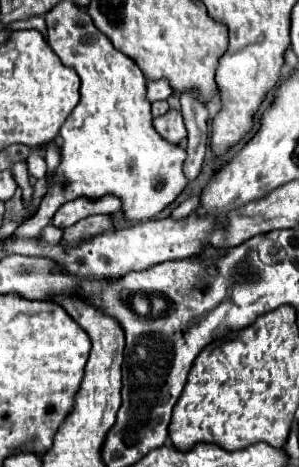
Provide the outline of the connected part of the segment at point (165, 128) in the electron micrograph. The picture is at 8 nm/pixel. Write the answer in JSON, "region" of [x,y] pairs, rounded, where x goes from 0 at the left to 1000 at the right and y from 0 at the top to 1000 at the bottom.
{"region":[[[565,236],[559,244],[518,253],[512,270],[572,308],[605,308],[625,296],[625,278],[619,278],[605,240],[592,240],[592,236]]]}

